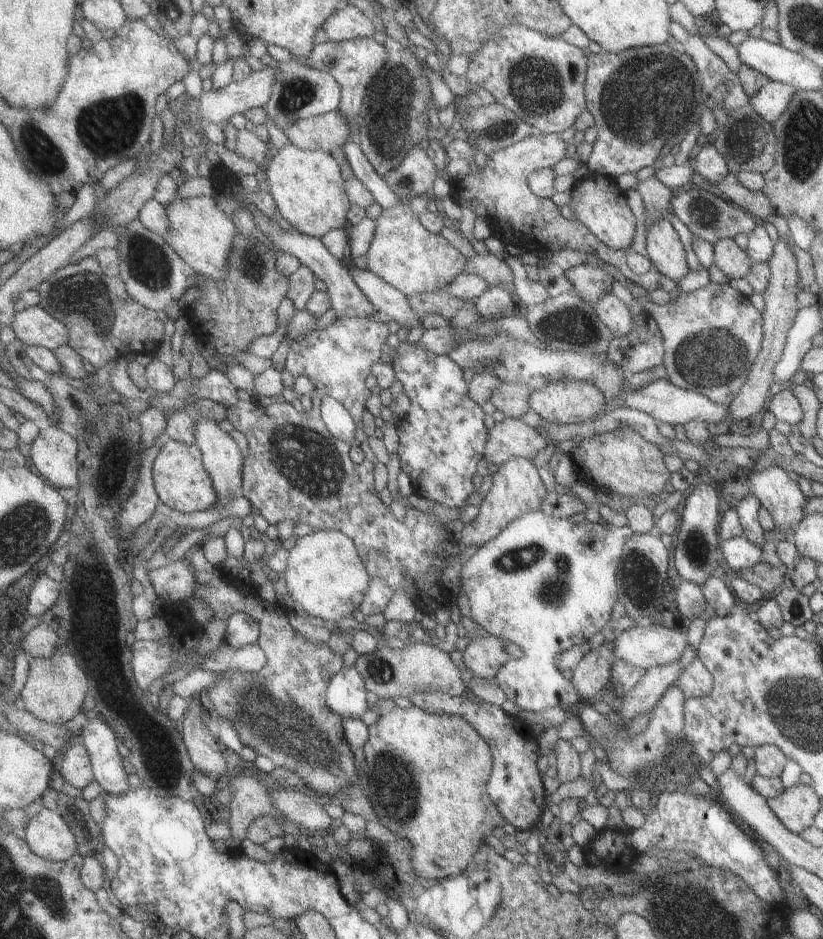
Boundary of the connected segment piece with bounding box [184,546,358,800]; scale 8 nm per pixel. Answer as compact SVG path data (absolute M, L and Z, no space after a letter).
M202 546L191 548L184 557L186 557L191 562L198 579L195 588L195 596L200 597L203 601L206 601L208 604L210 604L210 606L212 606L212 608L215 610L217 618L229 620L229 618L233 614L236 614L236 612L247 610L255 611L255 615L258 616L258 618L265 620L262 624L264 635L261 636L261 640L258 642L258 644L264 648L264 650L267 652L267 655L269 656L268 666L264 667L260 672L257 673L247 673L243 670L227 670L226 672L220 674L221 676L218 678L215 686L205 689L204 692L200 694L205 704L209 704L208 710L210 710L210 714L212 714L213 718L226 717L234 720L234 722L236 722L236 726L240 729L245 744L256 750L258 755L268 756L274 762L274 764L276 764L276 766L284 767L297 773L302 778L302 786L308 786L315 792L318 792L322 795L329 795L333 799L337 800L339 792L343 788L346 788L347 786L350 786L352 783L356 782L356 778L358 778L356 756L354 756L354 752L352 752L352 748L350 748L350 742L348 742L348 738L346 738L345 718L330 708L327 697L329 684L333 678L344 668L343 656L336 654L336 652L330 648L330 644L315 643L314 641L310 641L307 637L302 635L301 632L298 632L295 626L291 623L290 610L285 607L282 602L269 602L268 600L265 600L260 595L260 586L254 586L249 582L239 581L236 578L231 578L223 574L219 568L215 567L208 560L205 550L202 548Z

